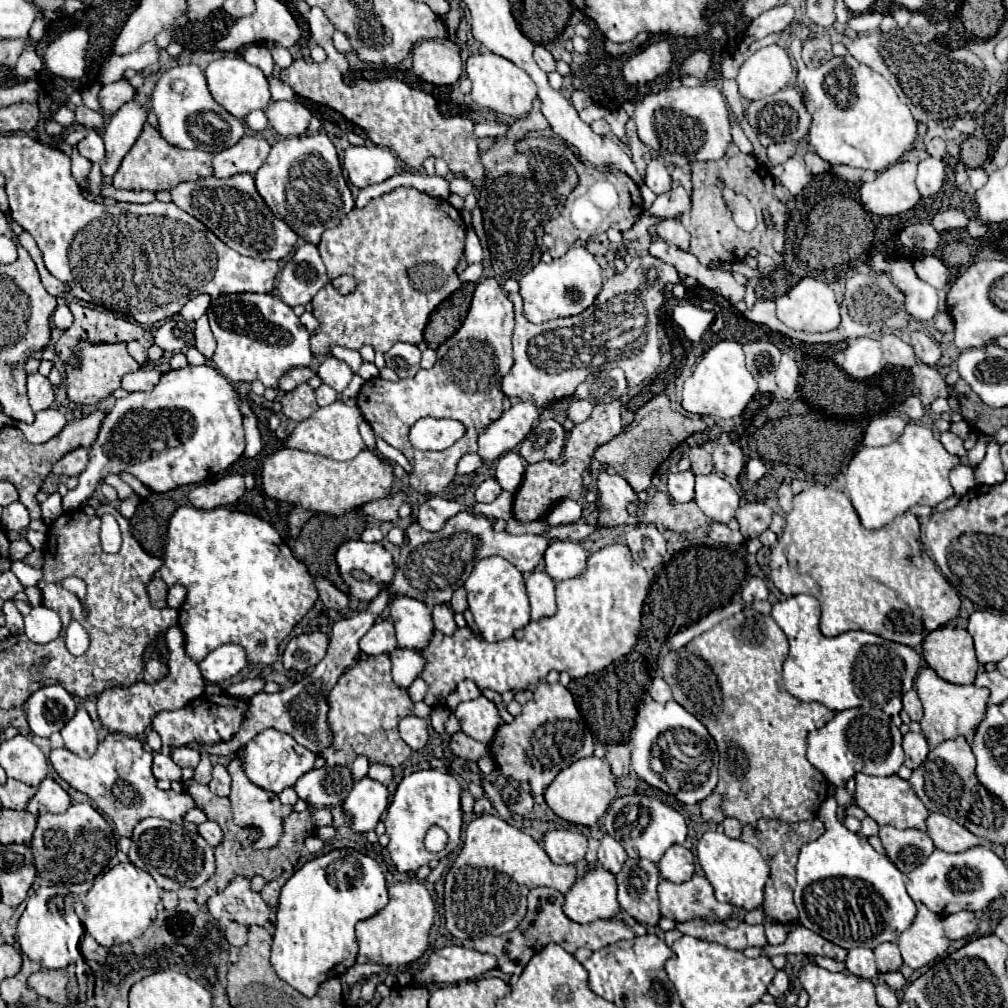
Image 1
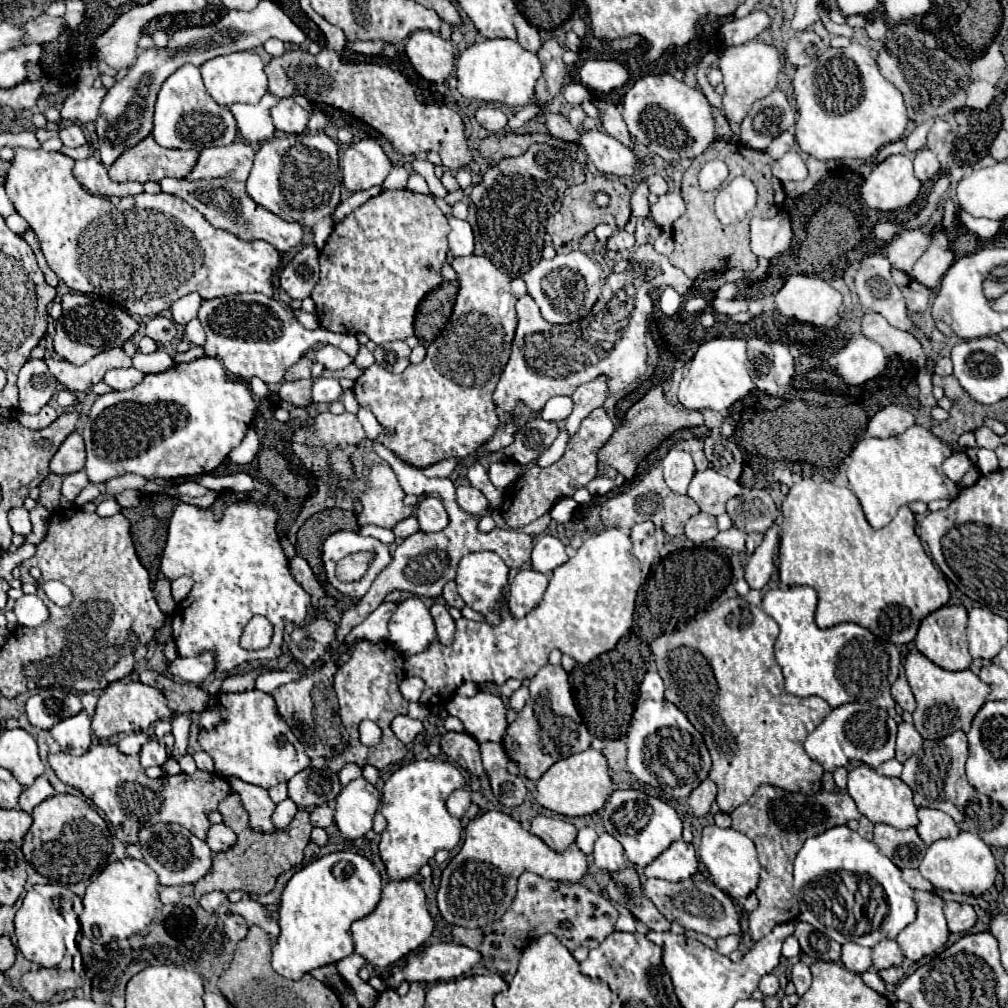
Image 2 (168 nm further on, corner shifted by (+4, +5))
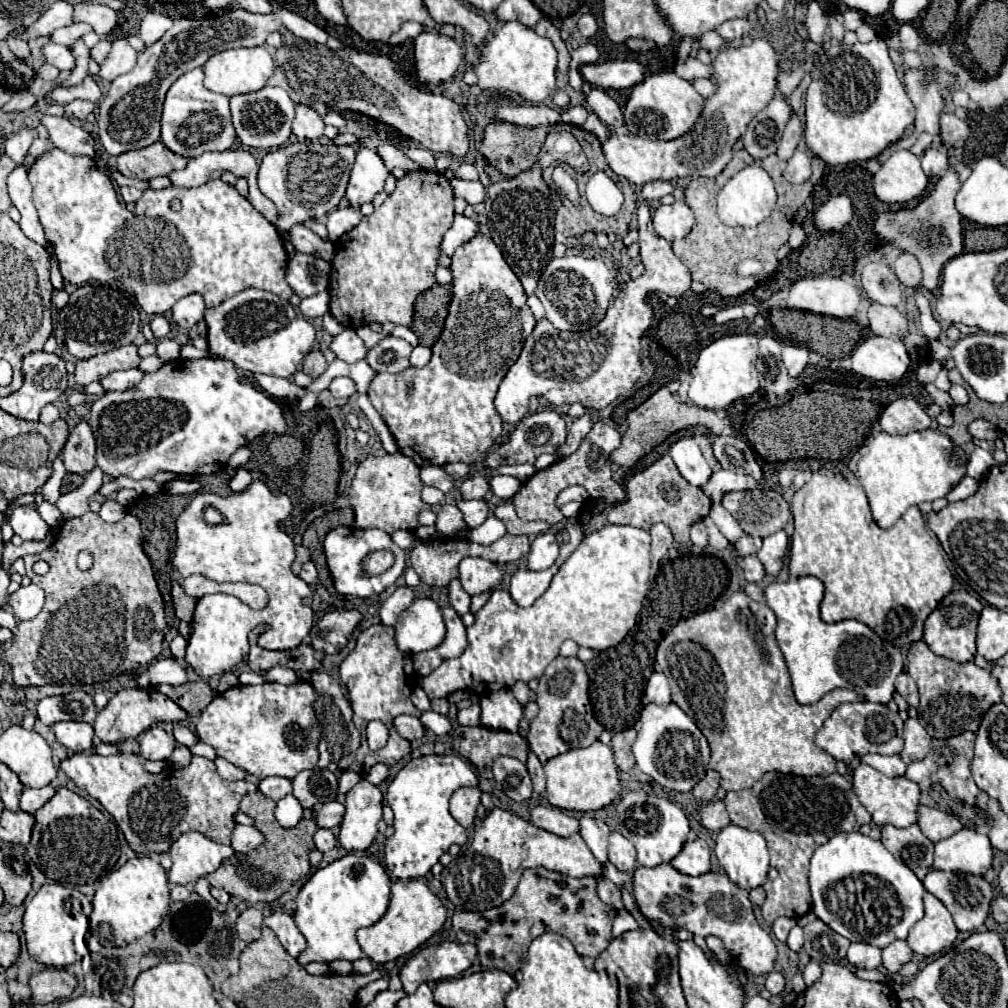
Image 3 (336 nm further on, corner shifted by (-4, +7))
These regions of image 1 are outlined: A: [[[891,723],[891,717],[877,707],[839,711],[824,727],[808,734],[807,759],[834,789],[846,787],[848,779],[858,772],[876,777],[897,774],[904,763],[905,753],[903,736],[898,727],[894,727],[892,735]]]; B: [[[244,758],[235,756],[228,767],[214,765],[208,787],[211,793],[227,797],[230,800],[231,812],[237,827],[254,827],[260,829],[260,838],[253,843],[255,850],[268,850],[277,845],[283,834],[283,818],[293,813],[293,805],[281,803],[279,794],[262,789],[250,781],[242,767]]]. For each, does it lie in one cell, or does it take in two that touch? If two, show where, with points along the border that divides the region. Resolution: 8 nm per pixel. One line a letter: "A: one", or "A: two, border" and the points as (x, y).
A: one
B: two, border (227, 767), (226, 770), (230, 777), (228, 796)

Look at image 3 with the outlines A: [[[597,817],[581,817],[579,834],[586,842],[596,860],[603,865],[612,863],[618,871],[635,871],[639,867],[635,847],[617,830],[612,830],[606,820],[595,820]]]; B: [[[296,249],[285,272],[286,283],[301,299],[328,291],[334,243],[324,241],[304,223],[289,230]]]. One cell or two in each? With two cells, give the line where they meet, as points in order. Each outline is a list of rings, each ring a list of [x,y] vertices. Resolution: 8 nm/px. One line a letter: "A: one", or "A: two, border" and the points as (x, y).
A: two, border (612, 830), (609, 833), (606, 847), (609, 861)
B: two, border (296, 252), (301, 251), (322, 257), (330, 263)

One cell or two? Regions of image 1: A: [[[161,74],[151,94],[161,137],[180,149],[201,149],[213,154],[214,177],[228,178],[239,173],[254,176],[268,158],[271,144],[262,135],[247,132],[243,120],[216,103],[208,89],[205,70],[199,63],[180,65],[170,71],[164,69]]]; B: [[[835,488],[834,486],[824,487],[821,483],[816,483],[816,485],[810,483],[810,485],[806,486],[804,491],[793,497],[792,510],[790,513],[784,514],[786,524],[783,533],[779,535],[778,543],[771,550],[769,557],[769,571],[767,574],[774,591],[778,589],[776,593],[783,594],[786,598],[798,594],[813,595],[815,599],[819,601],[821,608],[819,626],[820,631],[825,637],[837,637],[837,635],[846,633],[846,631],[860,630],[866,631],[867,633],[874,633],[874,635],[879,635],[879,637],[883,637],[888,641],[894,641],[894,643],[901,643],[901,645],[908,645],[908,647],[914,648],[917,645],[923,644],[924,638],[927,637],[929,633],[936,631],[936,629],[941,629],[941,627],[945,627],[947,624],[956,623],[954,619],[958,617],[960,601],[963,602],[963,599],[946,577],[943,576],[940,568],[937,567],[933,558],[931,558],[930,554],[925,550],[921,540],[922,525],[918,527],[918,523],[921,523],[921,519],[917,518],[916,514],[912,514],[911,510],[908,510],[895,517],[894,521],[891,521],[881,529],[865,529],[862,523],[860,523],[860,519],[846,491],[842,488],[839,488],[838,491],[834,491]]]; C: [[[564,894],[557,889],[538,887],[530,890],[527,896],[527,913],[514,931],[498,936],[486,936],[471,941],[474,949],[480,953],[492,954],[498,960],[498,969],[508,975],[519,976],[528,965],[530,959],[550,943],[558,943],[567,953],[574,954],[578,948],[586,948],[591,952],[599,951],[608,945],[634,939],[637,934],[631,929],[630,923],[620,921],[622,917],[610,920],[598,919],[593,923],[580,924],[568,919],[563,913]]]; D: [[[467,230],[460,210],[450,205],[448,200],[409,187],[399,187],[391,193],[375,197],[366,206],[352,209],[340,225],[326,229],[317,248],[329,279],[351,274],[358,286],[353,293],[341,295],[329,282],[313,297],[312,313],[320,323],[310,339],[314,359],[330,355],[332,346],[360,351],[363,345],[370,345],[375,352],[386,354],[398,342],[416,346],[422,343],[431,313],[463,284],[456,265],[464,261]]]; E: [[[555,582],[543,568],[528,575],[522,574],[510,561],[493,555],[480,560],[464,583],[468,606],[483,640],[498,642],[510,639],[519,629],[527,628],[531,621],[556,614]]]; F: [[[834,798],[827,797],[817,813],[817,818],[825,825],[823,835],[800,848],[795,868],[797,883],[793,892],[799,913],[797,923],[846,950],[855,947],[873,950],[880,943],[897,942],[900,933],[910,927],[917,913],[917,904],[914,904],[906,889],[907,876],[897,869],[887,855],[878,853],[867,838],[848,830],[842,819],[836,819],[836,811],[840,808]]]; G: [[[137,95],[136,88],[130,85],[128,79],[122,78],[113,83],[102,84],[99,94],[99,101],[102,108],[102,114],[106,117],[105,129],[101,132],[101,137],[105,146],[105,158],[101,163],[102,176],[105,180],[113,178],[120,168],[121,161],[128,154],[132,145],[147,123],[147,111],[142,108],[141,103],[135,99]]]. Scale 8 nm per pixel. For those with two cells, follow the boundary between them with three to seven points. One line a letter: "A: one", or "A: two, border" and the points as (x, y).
A: two, border (247, 132), (230, 146), (213, 154)
B: one
C: one
D: one
E: two, border (526, 575), (524, 582), (529, 600), (531, 620)
F: one
G: two, border (134, 98), (122, 104), (111, 115), (106, 117)

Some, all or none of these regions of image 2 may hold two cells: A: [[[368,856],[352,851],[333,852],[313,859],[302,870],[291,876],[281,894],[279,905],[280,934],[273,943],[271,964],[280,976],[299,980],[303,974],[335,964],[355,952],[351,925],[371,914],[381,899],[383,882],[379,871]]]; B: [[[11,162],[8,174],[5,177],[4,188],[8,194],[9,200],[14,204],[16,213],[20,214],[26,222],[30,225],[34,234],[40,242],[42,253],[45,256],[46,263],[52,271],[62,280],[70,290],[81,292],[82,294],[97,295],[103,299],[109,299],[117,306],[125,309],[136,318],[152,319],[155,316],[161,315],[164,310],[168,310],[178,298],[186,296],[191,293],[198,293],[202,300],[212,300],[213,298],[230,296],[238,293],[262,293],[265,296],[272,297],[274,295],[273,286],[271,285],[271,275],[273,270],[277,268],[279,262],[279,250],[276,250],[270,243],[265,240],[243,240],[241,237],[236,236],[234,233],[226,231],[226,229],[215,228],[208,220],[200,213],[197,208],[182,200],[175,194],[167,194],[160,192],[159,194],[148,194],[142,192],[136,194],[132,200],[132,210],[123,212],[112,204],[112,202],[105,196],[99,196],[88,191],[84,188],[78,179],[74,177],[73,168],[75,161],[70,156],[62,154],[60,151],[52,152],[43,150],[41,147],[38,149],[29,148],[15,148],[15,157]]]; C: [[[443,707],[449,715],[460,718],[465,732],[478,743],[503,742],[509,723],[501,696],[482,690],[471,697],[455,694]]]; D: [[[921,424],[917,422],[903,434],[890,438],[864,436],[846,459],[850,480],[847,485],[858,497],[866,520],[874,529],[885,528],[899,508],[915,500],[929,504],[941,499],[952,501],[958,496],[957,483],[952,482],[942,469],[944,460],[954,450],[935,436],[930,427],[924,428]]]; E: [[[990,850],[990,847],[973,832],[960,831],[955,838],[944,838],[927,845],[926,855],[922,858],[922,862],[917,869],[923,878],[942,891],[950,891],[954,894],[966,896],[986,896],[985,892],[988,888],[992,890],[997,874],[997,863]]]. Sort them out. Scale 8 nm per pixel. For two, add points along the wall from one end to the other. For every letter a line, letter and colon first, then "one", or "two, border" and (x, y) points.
A: one
B: one
C: one
D: one
E: one

